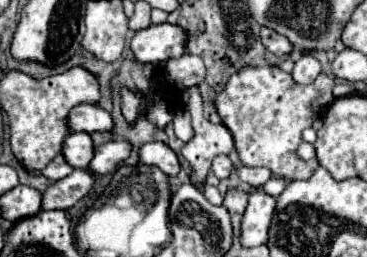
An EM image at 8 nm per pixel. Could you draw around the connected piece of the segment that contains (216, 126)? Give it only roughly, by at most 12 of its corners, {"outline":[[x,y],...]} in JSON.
{"outline":[[190,87],[194,137],[184,143],[190,181],[200,189],[216,155],[234,151],[222,123],[202,117],[198,87]]}

